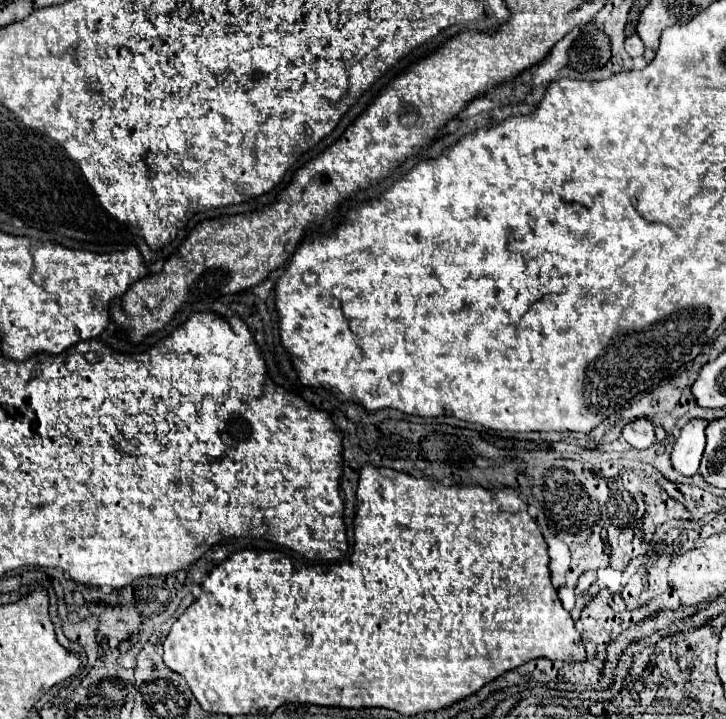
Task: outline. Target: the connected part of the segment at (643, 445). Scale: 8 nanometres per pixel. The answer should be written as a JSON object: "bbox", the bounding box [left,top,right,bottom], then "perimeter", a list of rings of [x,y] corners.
{"bbox":[623,419,655,449],"perimeter":[[[635,419],[623,427],[625,441],[635,449],[647,449],[655,443],[655,425],[649,419]]]}

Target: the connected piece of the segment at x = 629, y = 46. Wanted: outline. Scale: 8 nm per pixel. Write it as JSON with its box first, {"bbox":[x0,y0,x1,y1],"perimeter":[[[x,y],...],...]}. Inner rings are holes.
{"bbox":[625,35,645,57],"perimeter":[[[631,35],[625,39],[625,49],[631,57],[637,57],[637,55],[643,55],[645,47],[643,47],[643,41],[637,37],[637,35]]]}

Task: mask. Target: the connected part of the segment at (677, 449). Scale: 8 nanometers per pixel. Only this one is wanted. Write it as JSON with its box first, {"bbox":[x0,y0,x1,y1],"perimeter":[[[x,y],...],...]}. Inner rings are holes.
{"bbox":[673,419,707,475],"perimeter":[[[691,419],[683,429],[673,447],[673,467],[683,475],[695,475],[705,449],[707,419]]]}

